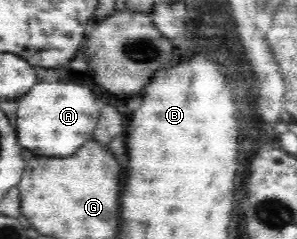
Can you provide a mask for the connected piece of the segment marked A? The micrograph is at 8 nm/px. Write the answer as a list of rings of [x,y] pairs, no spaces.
[[[40,82],[17,101],[16,136],[18,144],[40,156],[74,155],[88,140],[98,124],[98,108],[94,92],[78,82]]]

